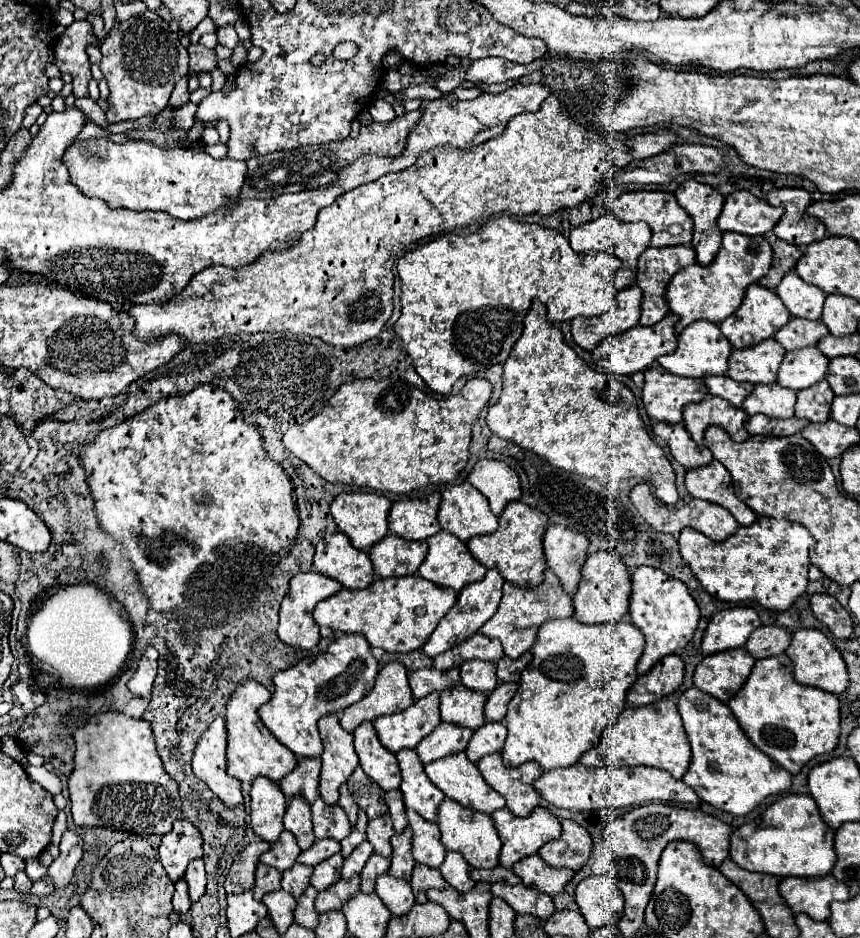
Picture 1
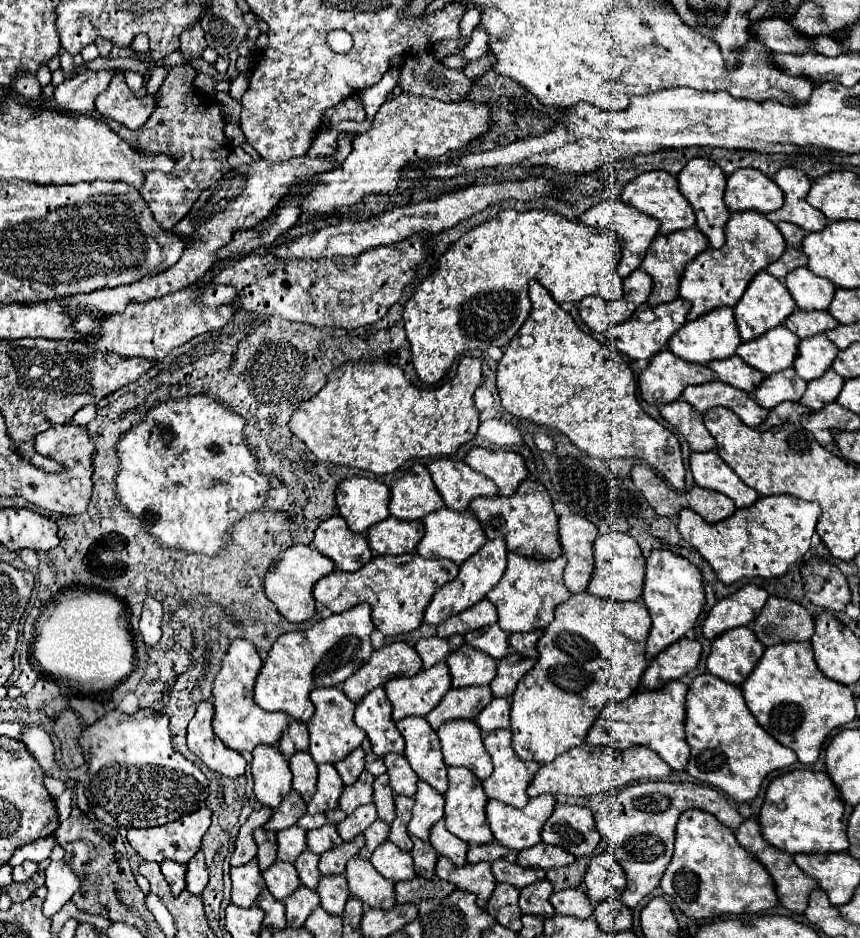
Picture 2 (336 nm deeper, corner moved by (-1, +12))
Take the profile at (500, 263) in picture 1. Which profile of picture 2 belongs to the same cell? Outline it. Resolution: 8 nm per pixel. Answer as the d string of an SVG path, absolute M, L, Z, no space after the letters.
M501 210L495 218L471 228L453 242L439 258L437 270L415 286L415 292L403 306L405 334L419 378L425 384L437 384L461 352L487 350L491 346L505 348L529 316L529 280L539 280L559 304L579 302L591 294L605 300L619 300L623 296L623 280L617 276L619 258L621 248L611 230L571 222L551 210Z

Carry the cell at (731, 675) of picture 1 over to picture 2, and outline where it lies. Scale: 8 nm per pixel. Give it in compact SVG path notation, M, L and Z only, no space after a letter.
M739 626L713 640L707 670L713 676L739 686L761 660L763 652L765 646L757 640L753 630Z

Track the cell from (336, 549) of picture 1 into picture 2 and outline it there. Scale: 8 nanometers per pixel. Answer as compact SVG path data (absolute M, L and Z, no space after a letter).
M337 514L317 526L313 544L323 556L331 558L335 566L345 572L355 572L373 558L367 538L351 532L347 522Z

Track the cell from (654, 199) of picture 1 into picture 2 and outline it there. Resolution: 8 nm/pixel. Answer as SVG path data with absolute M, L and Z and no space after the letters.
M653 170L653 172L643 172L639 174L635 180L631 180L621 194L621 200L637 210L641 210L643 214L649 214L653 218L657 218L661 222L659 232L661 234L671 234L675 230L683 230L683 228L691 228L695 226L695 214L691 204L681 196L679 188L677 188L677 178L663 172L663 170Z

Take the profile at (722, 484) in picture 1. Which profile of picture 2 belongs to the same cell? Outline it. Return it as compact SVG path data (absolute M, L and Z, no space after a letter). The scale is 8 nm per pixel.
M715 450L709 452L693 452L691 454L691 472L695 484L701 488L717 490L729 496L737 508L751 506L759 494L749 488L719 456Z

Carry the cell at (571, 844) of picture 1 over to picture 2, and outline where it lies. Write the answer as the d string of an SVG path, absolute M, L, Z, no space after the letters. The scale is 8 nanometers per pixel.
M571 804L555 808L553 816L543 826L541 838L545 844L559 846L577 858L591 854L601 840L591 810Z

